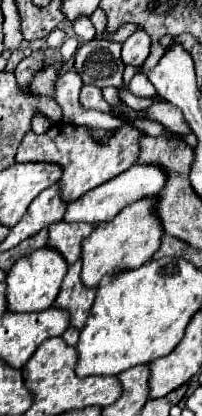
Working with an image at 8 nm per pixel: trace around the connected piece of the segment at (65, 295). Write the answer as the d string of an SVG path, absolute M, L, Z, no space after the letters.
M81 260L69 266L67 276L63 278L61 284L61 292L53 304L69 312L69 324L77 330L83 328L95 300L95 288L85 288L79 274L81 274Z

